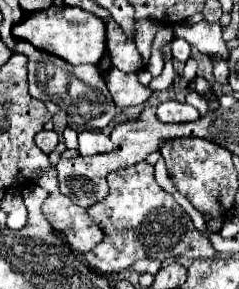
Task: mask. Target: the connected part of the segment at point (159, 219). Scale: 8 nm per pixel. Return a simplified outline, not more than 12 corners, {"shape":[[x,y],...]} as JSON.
{"shape":[[138,163],[110,173],[90,207],[102,273],[138,259],[210,259],[198,231]]}

